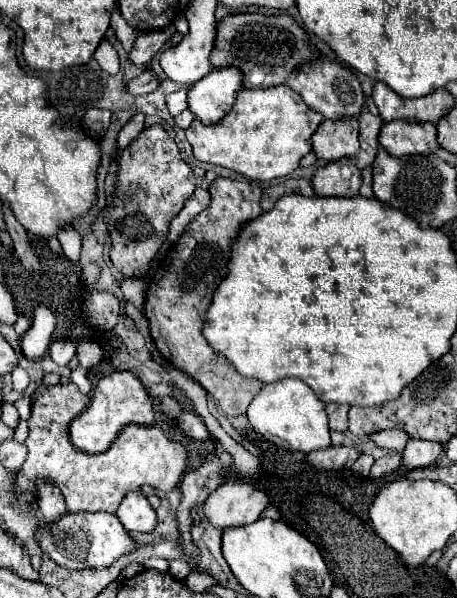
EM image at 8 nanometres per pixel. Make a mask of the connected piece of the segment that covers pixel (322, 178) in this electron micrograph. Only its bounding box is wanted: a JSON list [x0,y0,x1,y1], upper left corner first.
[311,158,361,196]

